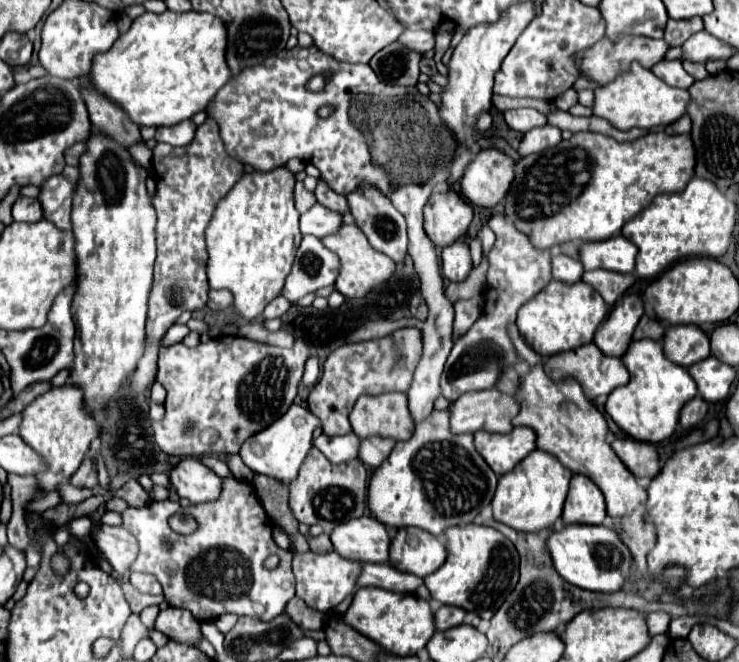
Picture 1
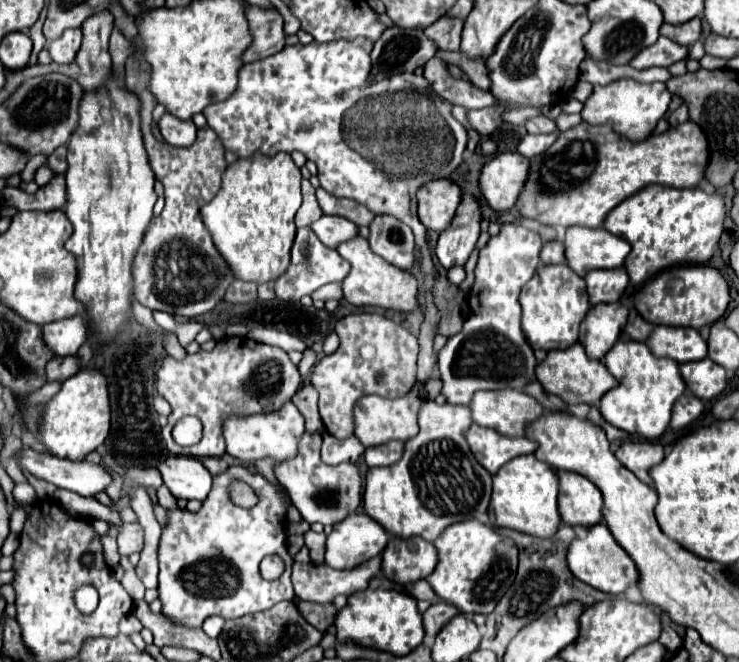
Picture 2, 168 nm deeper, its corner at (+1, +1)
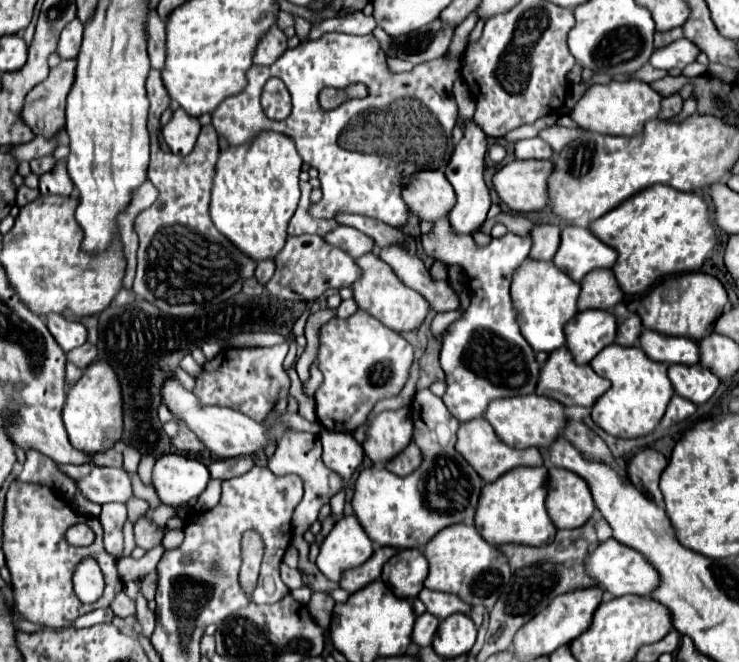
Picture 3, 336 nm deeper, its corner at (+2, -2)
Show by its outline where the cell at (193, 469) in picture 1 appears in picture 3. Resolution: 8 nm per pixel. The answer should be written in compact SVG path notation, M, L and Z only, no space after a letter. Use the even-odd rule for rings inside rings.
M162 455L154 465L152 485L166 505L182 505L196 499L208 485L206 465L184 455Z

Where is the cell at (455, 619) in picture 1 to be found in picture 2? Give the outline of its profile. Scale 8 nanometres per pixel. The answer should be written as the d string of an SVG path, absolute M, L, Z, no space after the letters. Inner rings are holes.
M437 602L427 608L423 614L423 626L425 626L425 642L431 644L435 640L435 634L453 618L457 616L459 610L447 602Z

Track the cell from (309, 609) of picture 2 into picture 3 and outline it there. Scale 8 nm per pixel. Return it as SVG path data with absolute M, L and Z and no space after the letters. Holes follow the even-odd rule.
M312 593L312 599L308 603L308 611L312 615L312 619L326 631L330 625L330 615L334 609L334 599L326 593Z

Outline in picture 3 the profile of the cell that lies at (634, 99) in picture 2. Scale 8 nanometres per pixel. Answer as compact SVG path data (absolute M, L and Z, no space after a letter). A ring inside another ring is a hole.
M630 79L624 83L610 81L606 85L592 85L584 93L584 97L576 103L576 107L570 111L570 117L578 123L578 127L586 131L632 137L636 133L642 133L644 123L656 119L660 109L662 109L662 95L656 93L648 83L640 79Z

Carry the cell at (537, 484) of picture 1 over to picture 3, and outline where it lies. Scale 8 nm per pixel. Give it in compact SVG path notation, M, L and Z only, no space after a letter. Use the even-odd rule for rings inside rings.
M516 467L498 477L494 483L482 487L482 497L476 513L476 529L492 545L524 543L524 545L548 545L556 527L546 511L546 483L548 469L542 467Z

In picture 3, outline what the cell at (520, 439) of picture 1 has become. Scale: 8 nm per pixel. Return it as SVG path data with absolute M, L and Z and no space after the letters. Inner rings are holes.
M472 419L460 425L458 429L458 441L456 441L456 449L458 453L462 453L462 457L466 457L466 461L480 473L480 477L490 483L496 481L502 473L514 469L514 467L522 467L522 465L530 465L530 467L540 467L544 463L540 451L536 447L528 447L528 449L514 449L510 445L506 445L504 441L500 441L496 437L496 433L492 431L492 425L484 419Z

